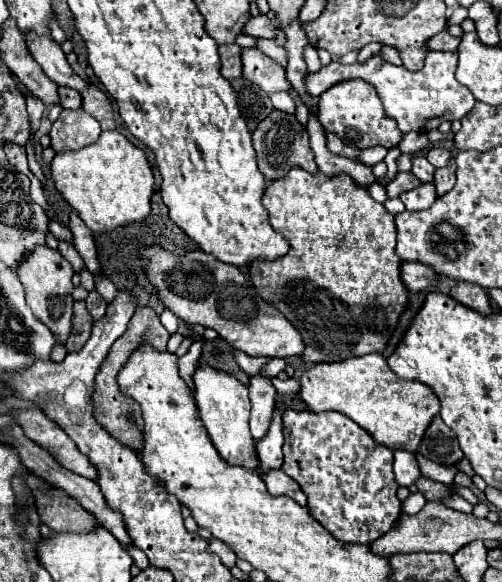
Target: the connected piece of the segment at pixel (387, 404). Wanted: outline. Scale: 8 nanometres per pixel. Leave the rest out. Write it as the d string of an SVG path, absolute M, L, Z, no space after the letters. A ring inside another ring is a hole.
M377 352L333 364L315 364L301 376L299 396L305 400L311 412L341 412L369 432L379 444L413 454L417 452L429 422L439 414L439 398L433 394L433 390L423 382L399 380L393 376L387 358Z

